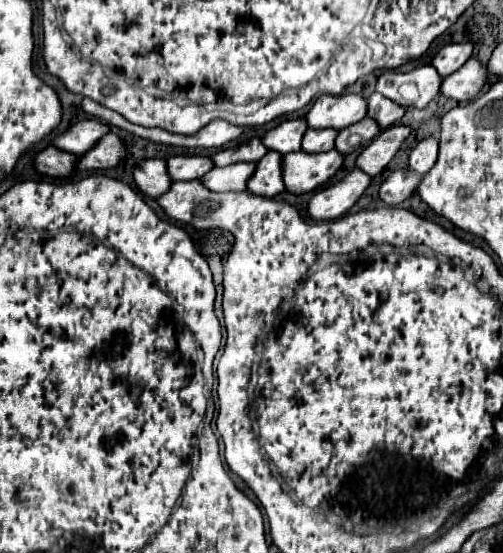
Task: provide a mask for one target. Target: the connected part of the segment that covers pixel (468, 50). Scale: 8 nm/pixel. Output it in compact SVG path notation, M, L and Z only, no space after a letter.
M451 43L451 45L445 45L435 55L433 65L441 73L441 77L447 77L457 69L461 69L471 55L473 55L473 43Z

